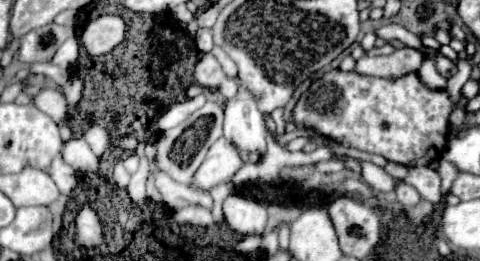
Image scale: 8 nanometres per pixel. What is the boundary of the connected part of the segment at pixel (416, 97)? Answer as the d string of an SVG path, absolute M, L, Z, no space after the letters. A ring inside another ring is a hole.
M330 69L300 95L292 109L292 123L296 127L312 127L320 137L342 147L378 153L388 161L414 167L428 165L444 153L450 109L452 101L446 91L424 87L418 73L400 79L380 79L356 71Z

